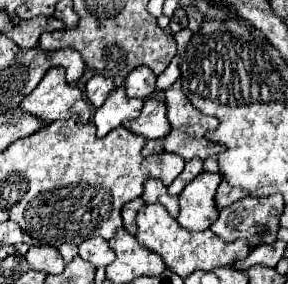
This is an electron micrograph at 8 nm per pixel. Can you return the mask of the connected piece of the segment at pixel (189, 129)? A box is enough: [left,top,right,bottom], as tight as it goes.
[153,80,223,160]

